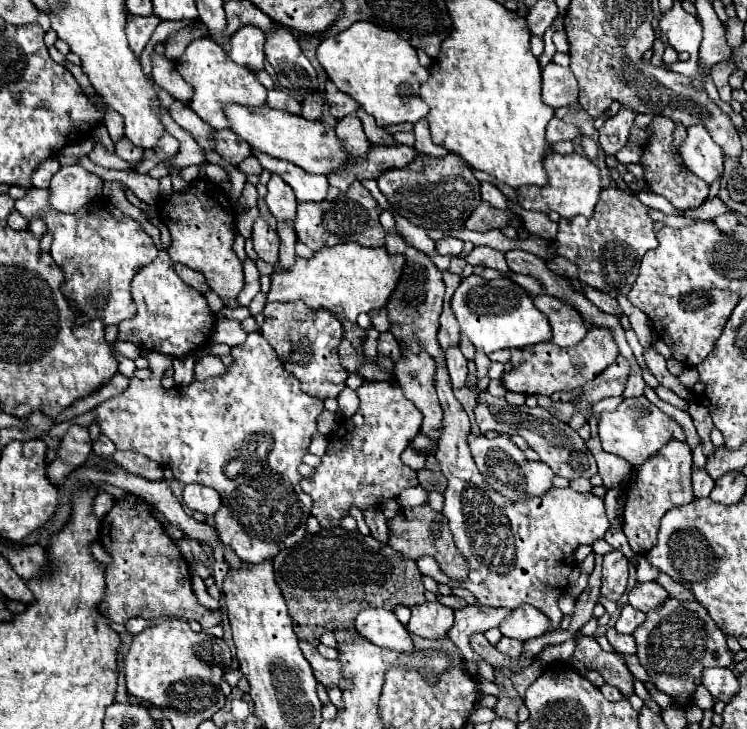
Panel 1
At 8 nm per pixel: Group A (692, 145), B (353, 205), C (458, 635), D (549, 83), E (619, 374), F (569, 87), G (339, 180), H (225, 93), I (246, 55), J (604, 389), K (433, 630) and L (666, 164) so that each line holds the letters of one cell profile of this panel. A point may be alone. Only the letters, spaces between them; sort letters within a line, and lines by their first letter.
A
B
C
D F
E J
G
H
I
K
L

